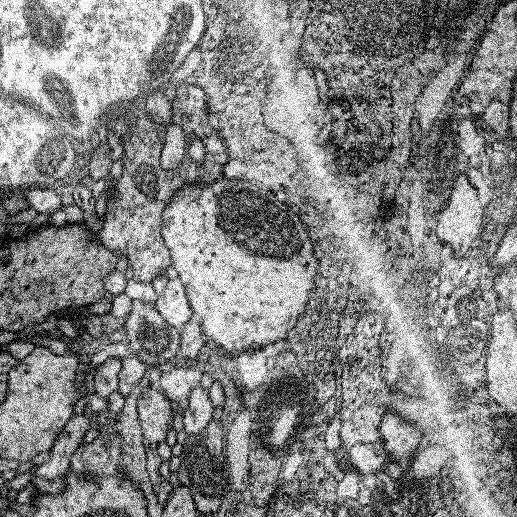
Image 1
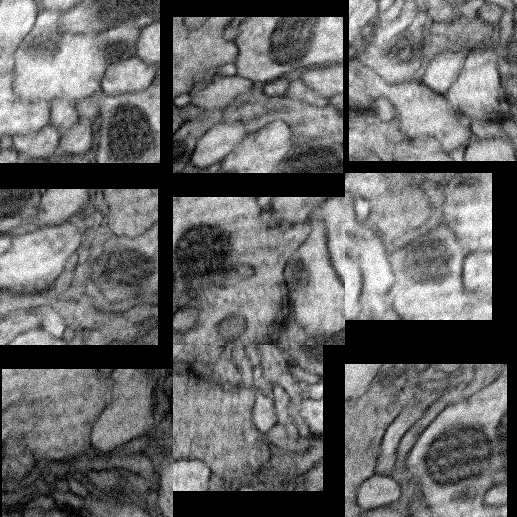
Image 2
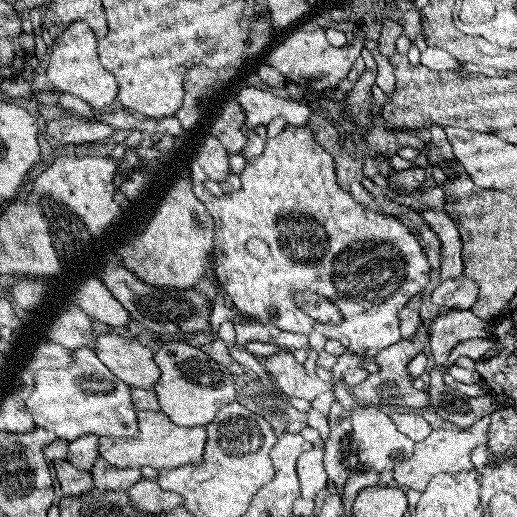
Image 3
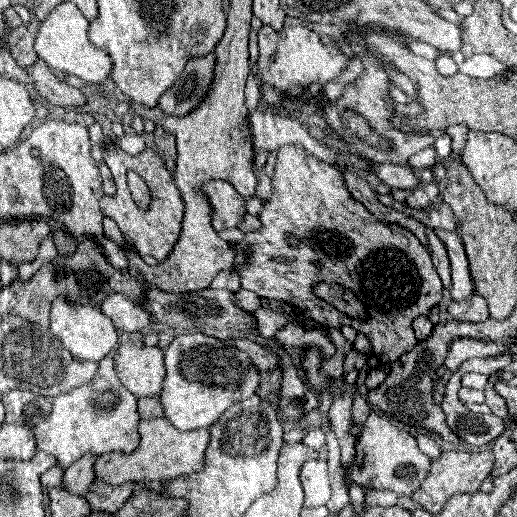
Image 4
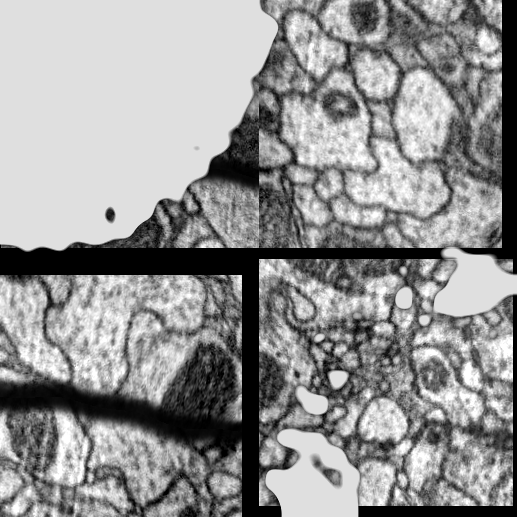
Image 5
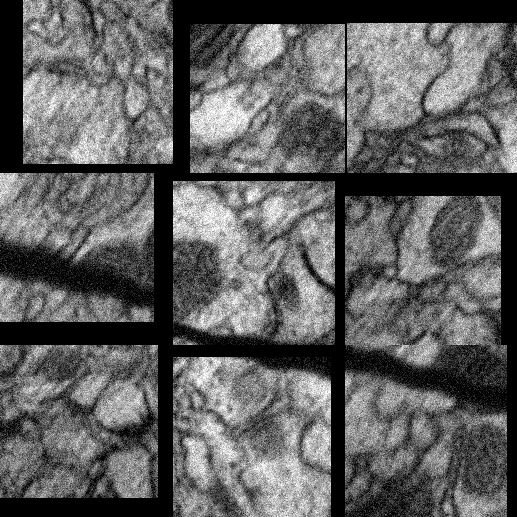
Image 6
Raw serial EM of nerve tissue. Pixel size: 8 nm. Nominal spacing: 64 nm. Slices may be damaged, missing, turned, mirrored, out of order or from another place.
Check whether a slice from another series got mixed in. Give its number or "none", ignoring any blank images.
1

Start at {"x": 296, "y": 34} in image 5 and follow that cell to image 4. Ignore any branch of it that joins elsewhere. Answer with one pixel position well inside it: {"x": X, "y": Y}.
{"x": 86, "y": 331}

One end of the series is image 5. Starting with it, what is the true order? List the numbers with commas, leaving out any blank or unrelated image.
5, 6, 2, 3, 4

